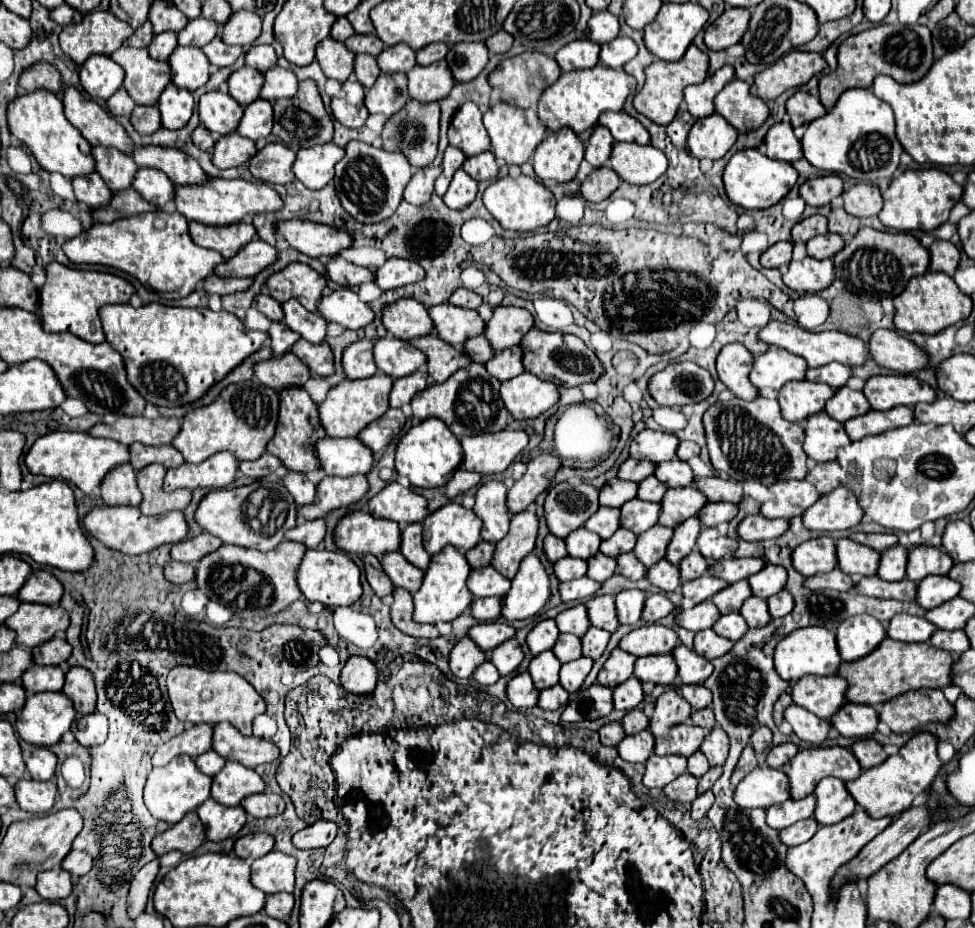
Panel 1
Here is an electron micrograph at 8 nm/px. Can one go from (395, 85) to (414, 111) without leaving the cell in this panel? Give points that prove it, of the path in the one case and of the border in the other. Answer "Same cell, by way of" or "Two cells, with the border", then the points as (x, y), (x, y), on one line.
Two cells, with the border (388, 118), (390, 118), (390, 116), (393, 116), (396, 112), (399, 112), (403, 108), (403, 105), (406, 105), (406, 102), (408, 102), (409, 99)

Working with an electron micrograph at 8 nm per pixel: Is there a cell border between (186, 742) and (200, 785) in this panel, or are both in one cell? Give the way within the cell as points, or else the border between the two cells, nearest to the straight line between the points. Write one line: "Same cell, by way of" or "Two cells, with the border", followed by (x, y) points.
Two cells, with the border (153, 767), (167, 766), (174, 758), (176, 758), (176, 756), (182, 754), (187, 754), (188, 756), (191, 756), (194, 759)

